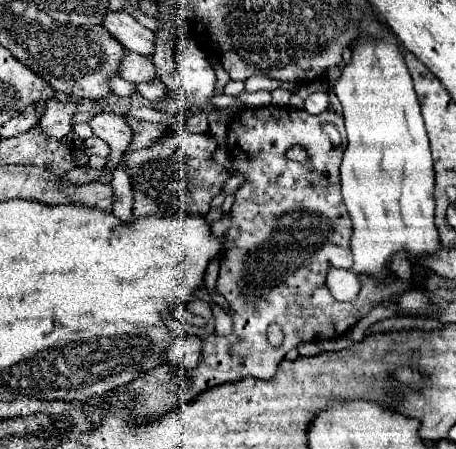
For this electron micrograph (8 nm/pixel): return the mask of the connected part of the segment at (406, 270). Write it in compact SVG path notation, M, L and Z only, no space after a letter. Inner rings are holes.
M259 107L259 109L241 109L237 115L229 121L227 131L227 153L231 155L233 169L229 169L229 175L241 173L245 177L245 183L237 189L233 209L231 209L231 229L225 235L225 255L221 261L221 271L217 279L217 291L227 299L229 303L229 315L233 319L233 331L231 335L207 335L203 341L203 357L195 369L181 369L177 365L165 363L159 365L147 373L141 373L137 379L133 379L125 389L113 391L117 393L131 393L133 395L133 411L137 423L151 421L157 417L163 417L165 413L171 413L179 409L183 403L195 401L201 393L205 393L211 387L241 381L243 377L257 377L257 379L271 379L277 371L277 365L285 359L287 351L295 349L303 341L325 341L333 337L345 335L361 317L365 317L373 307L389 301L393 295L401 293L405 287L411 285L411 263L405 259L405 251L399 251L389 261L391 277L385 281L377 281L375 277L369 277L367 273L359 275L361 281L361 293L351 303L335 301L325 285L325 275L331 267L349 269L353 265L351 255L351 217L345 209L343 197L341 197L341 179L339 179L339 163L345 149L345 125L343 115L335 111L323 111L319 115L311 115L301 109L289 109L289 107ZM333 123L343 137L341 147L333 147L329 137L323 133L321 125ZM291 145L309 147L309 161L307 163L295 163L285 157L285 151ZM271 323L277 323L283 327L285 341L281 347L273 347L267 341L267 327Z

